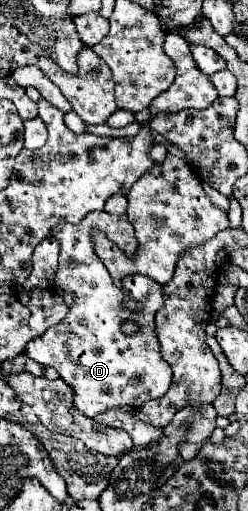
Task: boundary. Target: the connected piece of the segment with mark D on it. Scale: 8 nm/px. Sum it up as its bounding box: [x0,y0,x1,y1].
[44,211,172,417]

